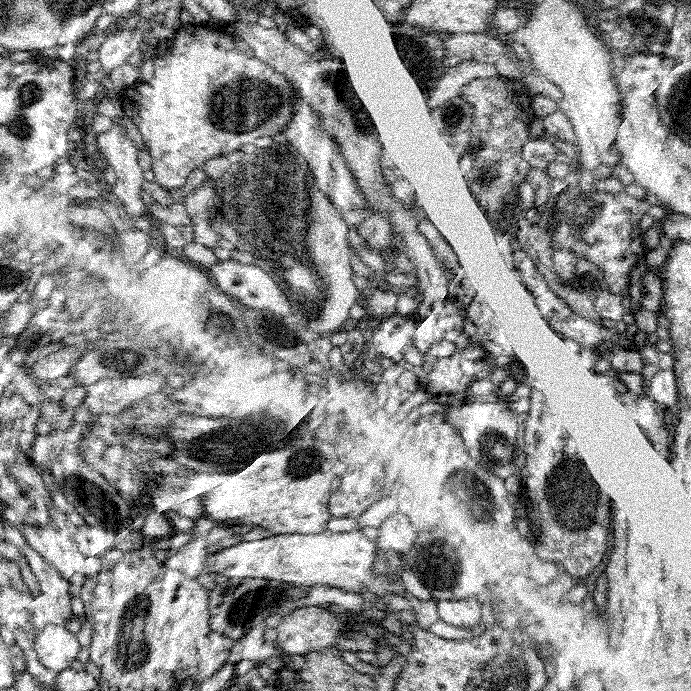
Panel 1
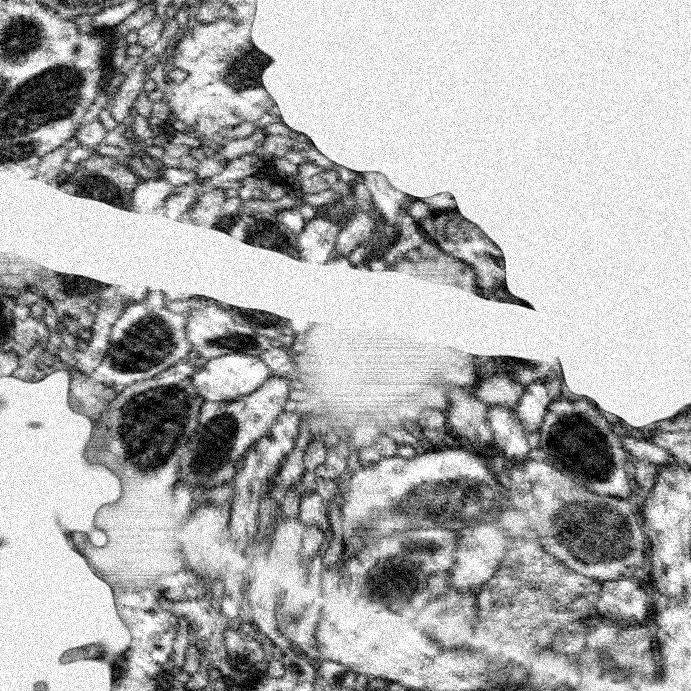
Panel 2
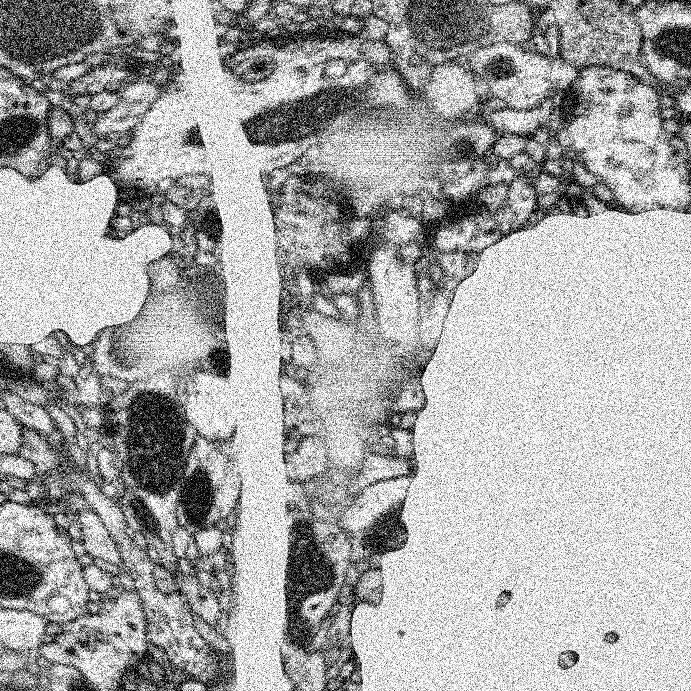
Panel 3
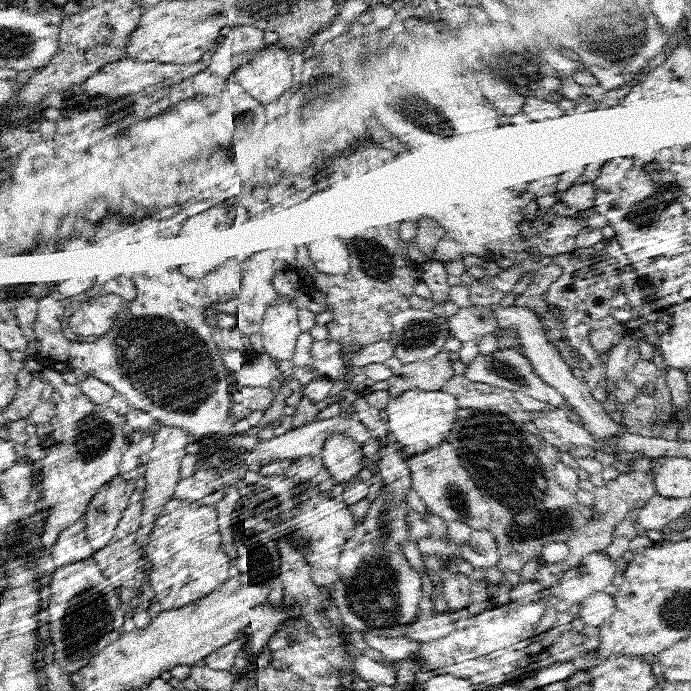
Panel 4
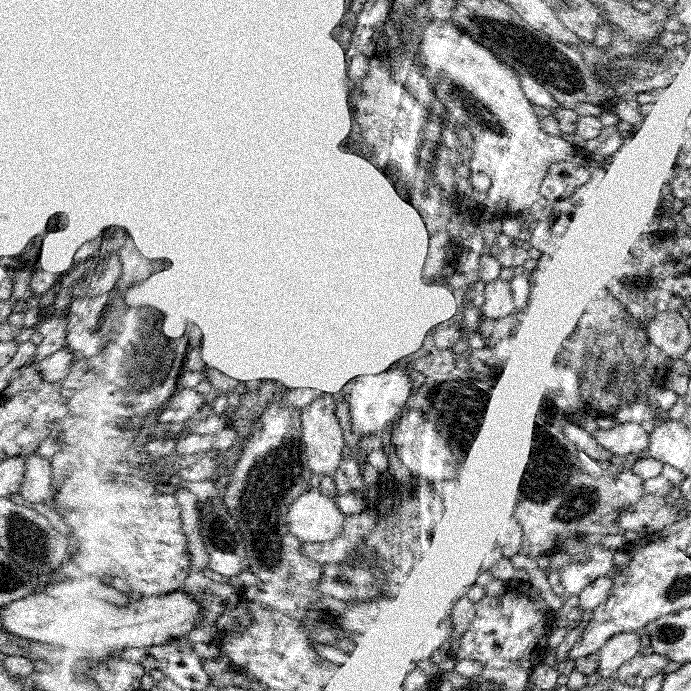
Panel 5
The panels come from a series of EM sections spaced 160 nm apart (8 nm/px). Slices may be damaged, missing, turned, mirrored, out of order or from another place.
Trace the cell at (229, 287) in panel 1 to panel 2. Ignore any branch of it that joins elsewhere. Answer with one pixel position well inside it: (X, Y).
(315, 242)

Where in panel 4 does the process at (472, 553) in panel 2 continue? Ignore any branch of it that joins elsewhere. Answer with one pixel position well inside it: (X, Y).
(202, 486)

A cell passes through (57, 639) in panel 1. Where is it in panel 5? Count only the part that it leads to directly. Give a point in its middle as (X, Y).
(683, 636)

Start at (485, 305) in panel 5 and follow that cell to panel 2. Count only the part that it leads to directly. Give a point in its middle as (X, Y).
(201, 221)

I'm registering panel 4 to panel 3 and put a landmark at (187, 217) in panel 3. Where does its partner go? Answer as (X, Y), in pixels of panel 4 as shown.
(434, 265)

